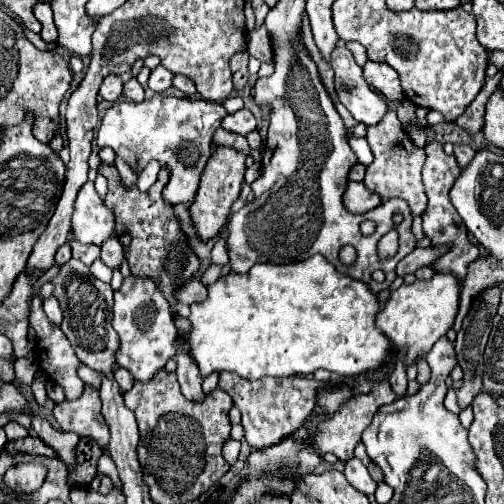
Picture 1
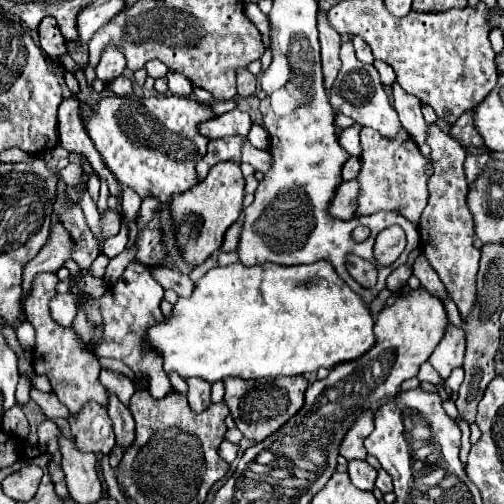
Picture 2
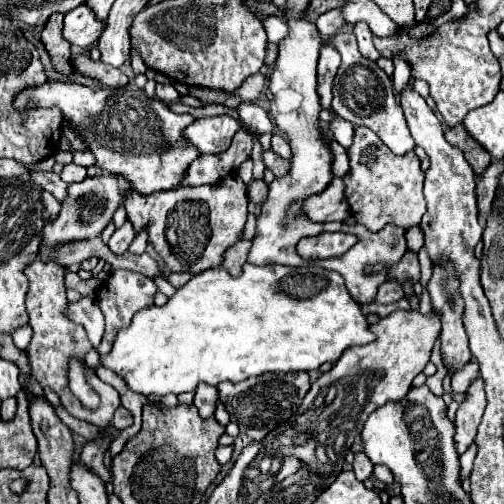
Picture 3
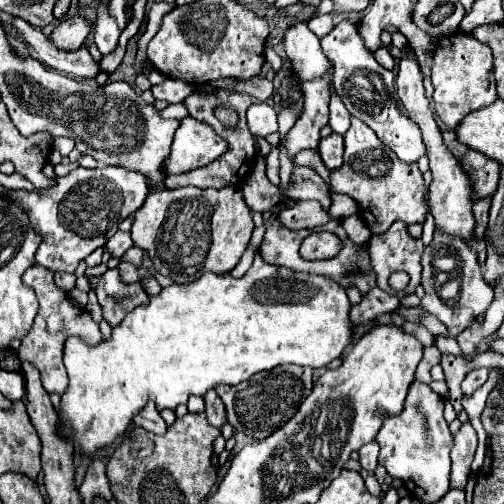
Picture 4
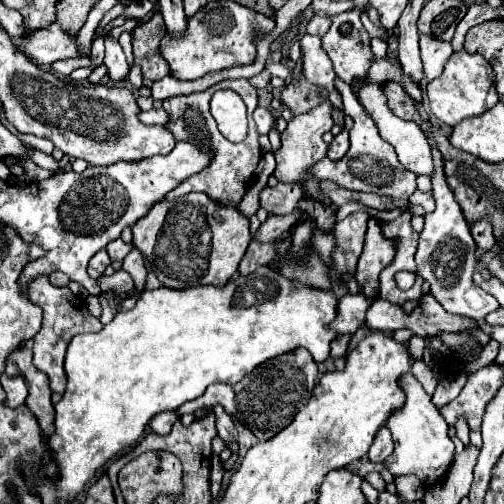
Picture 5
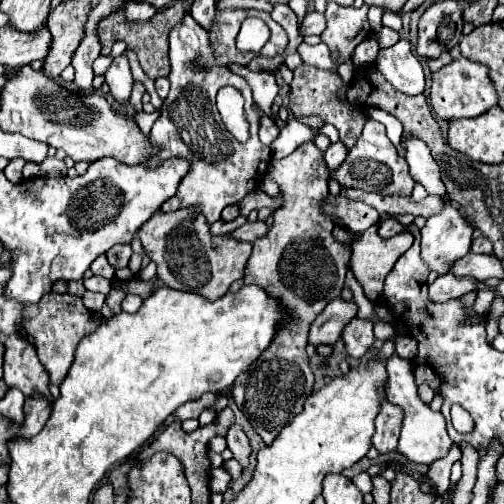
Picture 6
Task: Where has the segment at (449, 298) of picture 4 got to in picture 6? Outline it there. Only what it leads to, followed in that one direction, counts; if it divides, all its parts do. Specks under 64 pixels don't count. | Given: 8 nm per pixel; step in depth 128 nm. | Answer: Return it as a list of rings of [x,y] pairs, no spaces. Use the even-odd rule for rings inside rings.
[[[449,198],[443,200],[444,210],[428,218],[422,228],[422,258],[438,274],[446,274],[454,260],[470,252],[474,233],[472,225]],[[478,292],[478,298],[476,298],[476,304],[474,304],[474,310],[484,314],[490,310],[490,304],[494,300],[494,294],[492,292]]]

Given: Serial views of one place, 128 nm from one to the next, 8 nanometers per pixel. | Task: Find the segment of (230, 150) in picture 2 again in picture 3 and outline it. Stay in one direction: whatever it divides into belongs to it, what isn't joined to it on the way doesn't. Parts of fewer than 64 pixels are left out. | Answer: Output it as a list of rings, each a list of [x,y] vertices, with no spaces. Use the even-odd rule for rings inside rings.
[[[236,134],[232,146],[222,154],[198,156],[186,170],[182,184],[184,186],[204,186],[218,184],[224,176],[234,174],[242,162],[250,158],[252,152],[252,136]]]

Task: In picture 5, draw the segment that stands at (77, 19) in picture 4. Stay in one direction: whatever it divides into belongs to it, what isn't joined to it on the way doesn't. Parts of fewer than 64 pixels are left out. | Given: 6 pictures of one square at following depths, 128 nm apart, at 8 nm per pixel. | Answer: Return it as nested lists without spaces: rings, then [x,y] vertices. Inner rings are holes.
[[[56,22],[50,24],[48,28],[28,32],[28,36],[24,36],[24,40],[18,48],[32,62],[36,62],[38,66],[44,66],[44,68],[48,68],[56,60],[78,56],[76,40],[72,36],[68,36],[66,32],[62,32]]]

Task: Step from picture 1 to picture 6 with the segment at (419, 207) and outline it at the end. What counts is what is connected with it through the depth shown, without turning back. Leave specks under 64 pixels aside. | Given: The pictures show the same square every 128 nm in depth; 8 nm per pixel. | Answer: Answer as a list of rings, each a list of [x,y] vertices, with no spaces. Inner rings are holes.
[[[368,120],[362,136],[358,138],[356,146],[348,152],[346,160],[342,162],[342,166],[338,170],[332,172],[332,178],[348,188],[360,188],[366,192],[380,192],[380,194],[398,194],[398,196],[410,196],[412,188],[414,188],[414,180],[408,172],[408,164],[406,160],[398,154],[396,146],[388,140],[386,136],[386,128],[380,122]],[[256,190],[256,192],[250,192],[248,196],[244,196],[244,200],[240,200],[240,216],[248,216],[252,210],[260,210],[260,208],[270,208],[270,210],[276,210],[280,208],[282,204],[282,196],[278,198],[270,198],[268,194],[264,194],[262,190]]]

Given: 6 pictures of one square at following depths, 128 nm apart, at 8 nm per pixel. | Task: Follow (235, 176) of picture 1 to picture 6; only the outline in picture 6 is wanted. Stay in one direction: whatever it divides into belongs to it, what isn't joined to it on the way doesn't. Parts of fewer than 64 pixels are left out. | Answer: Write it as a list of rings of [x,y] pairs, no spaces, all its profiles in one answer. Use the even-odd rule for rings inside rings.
[[[198,208],[176,212],[156,212],[138,232],[148,256],[158,264],[158,278],[174,290],[186,290],[214,302],[222,298],[230,284],[244,278],[252,244],[238,242],[232,236],[208,234],[208,222]],[[212,268],[212,270],[210,270]]]

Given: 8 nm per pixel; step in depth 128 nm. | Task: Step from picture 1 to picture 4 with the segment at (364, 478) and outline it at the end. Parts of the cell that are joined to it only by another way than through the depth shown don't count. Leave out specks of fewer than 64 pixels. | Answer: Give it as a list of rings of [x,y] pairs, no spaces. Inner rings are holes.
[[[372,440],[370,444],[362,446],[358,452],[360,452],[360,464],[362,464],[362,468],[368,470],[368,472],[374,472],[374,468],[378,466],[378,452],[380,452],[380,446]]]

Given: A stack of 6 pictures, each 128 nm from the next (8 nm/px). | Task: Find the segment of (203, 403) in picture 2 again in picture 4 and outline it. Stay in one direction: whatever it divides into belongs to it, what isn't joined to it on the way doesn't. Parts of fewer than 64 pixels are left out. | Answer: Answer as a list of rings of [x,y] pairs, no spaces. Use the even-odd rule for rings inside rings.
[[[208,390],[206,396],[206,416],[208,416],[208,422],[216,428],[222,428],[224,424],[228,424],[228,418],[226,418],[226,408],[220,400],[220,396],[214,392],[214,390]]]

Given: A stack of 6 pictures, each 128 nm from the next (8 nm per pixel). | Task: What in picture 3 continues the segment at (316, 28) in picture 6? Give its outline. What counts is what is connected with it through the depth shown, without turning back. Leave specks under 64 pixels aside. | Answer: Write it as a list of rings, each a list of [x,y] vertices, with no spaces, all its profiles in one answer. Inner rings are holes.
[[[330,10],[322,16],[318,16],[316,28],[322,34],[322,38],[332,38],[338,32],[338,28],[342,26],[342,22],[344,22],[344,18],[342,18],[340,10]]]

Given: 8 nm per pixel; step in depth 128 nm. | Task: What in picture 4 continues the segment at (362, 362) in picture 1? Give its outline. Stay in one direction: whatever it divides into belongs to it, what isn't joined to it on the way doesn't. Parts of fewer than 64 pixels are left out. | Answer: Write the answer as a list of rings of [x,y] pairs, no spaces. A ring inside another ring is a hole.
[[[256,250],[254,254],[254,264],[252,268],[242,276],[242,278],[234,278],[230,274],[224,274],[224,276],[218,276],[218,274],[212,274],[212,272],[204,272],[196,282],[190,282],[190,284],[184,284],[184,286],[178,286],[178,284],[172,284],[168,288],[162,288],[158,296],[150,296],[150,302],[148,304],[142,304],[138,308],[134,308],[118,326],[112,328],[112,334],[110,338],[104,338],[100,340],[98,344],[90,346],[86,344],[82,338],[68,338],[66,340],[66,346],[64,346],[64,366],[68,370],[68,376],[70,376],[70,384],[68,384],[68,390],[62,394],[62,400],[60,400],[60,422],[58,422],[58,434],[64,438],[64,440],[70,440],[82,454],[86,456],[94,456],[98,450],[102,448],[108,448],[116,442],[116,438],[124,436],[130,426],[132,426],[132,418],[148,404],[148,402],[154,402],[156,404],[156,410],[162,412],[164,408],[170,408],[170,410],[176,410],[180,404],[186,404],[188,402],[188,396],[190,394],[196,394],[196,396],[204,396],[204,392],[208,392],[210,388],[218,386],[218,384],[228,384],[228,386],[234,386],[242,380],[248,380],[252,374],[260,372],[260,370],[270,370],[278,364],[300,364],[300,366],[310,366],[310,368],[320,368],[320,366],[326,366],[330,364],[334,358],[342,356],[344,348],[350,344],[350,338],[352,338],[352,322],[348,318],[348,310],[350,310],[350,300],[346,298],[346,292],[342,286],[338,286],[334,280],[330,278],[324,278],[324,276],[314,276],[314,274],[304,274],[304,272],[292,272],[288,268],[276,268],[268,262],[262,260],[260,252]]]

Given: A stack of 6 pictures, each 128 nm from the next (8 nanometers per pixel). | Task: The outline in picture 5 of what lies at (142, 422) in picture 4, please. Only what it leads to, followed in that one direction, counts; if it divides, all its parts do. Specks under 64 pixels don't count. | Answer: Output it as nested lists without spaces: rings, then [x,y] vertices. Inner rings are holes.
[[[162,412],[160,416],[156,416],[156,420],[150,420],[150,428],[156,432],[156,434],[168,434],[172,424],[180,420],[180,414],[178,412]]]

